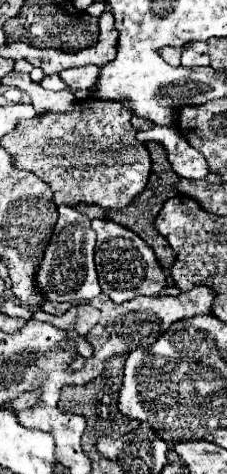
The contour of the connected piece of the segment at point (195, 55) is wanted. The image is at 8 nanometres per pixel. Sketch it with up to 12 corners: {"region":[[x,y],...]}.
{"region":[[188,43],[181,56],[185,67],[208,66],[208,44]]}

